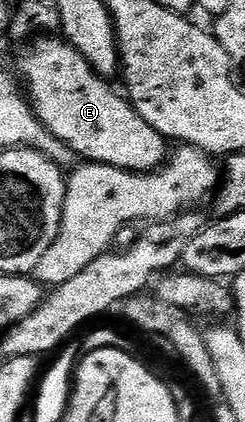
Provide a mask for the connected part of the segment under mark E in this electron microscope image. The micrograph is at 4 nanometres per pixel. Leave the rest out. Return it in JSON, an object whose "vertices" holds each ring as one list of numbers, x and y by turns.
{"vertices":[[38,37,25,47,16,75,24,84,34,116,75,156,139,173,154,171,166,162,168,140,136,113,125,94,113,91,69,41,62,37]]}

